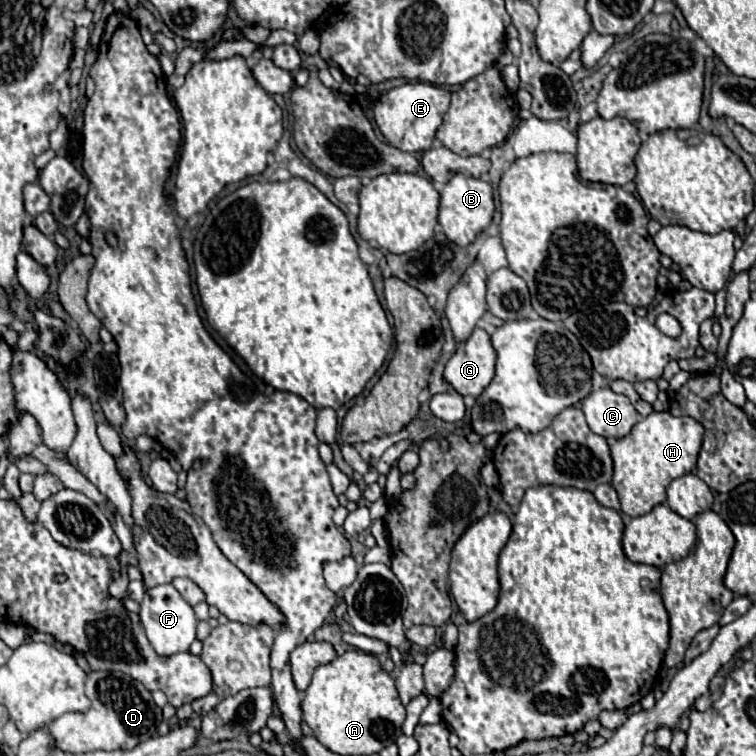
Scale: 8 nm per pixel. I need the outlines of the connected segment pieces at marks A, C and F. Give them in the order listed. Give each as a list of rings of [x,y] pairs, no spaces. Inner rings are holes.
[[[345,651],[335,661],[317,667],[311,685],[303,691],[301,709],[303,709],[303,721],[307,721],[307,725],[311,727],[313,737],[339,755],[379,753],[383,747],[397,741],[401,733],[401,723],[405,719],[405,707],[401,705],[393,675],[381,667],[379,659],[373,653],[365,651]]]
[[[609,387],[591,391],[581,409],[587,417],[587,425],[593,433],[601,437],[625,437],[633,429],[633,425],[641,419],[631,401],[625,395],[613,393]]]
[[[171,583],[157,585],[145,591],[139,617],[149,643],[159,655],[175,655],[181,651],[189,651],[189,645],[195,641],[195,627],[199,621],[193,613],[193,607],[179,595],[179,591]]]

